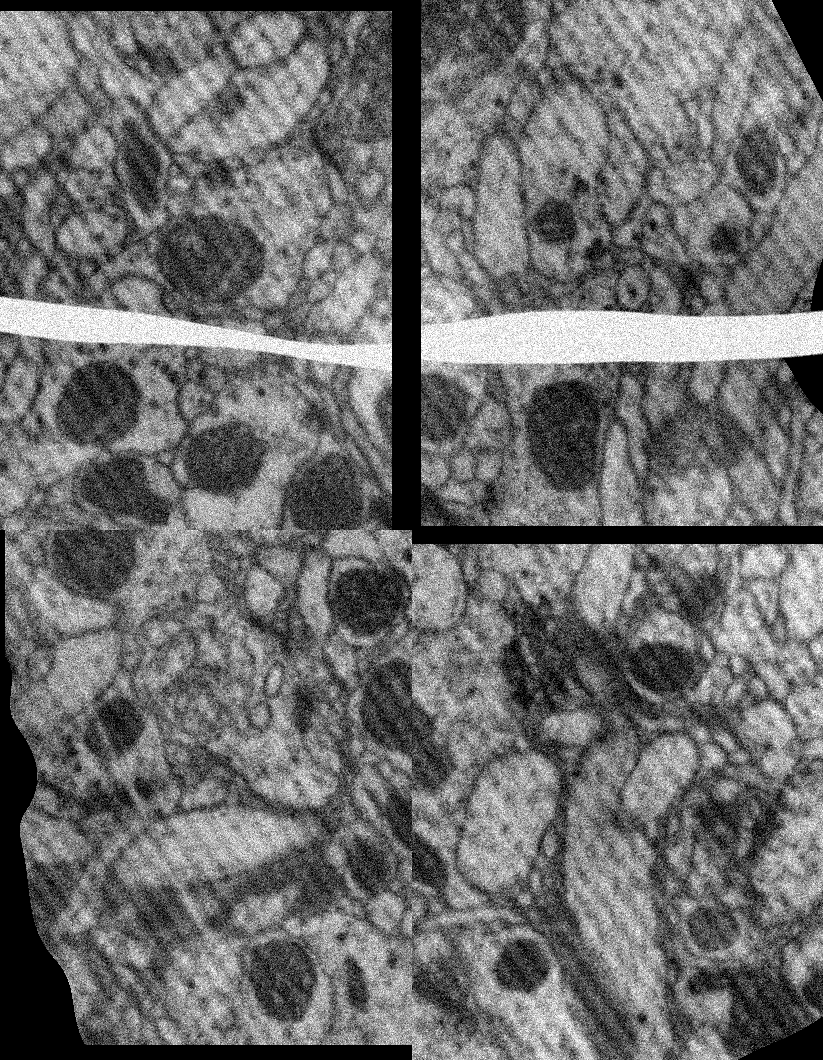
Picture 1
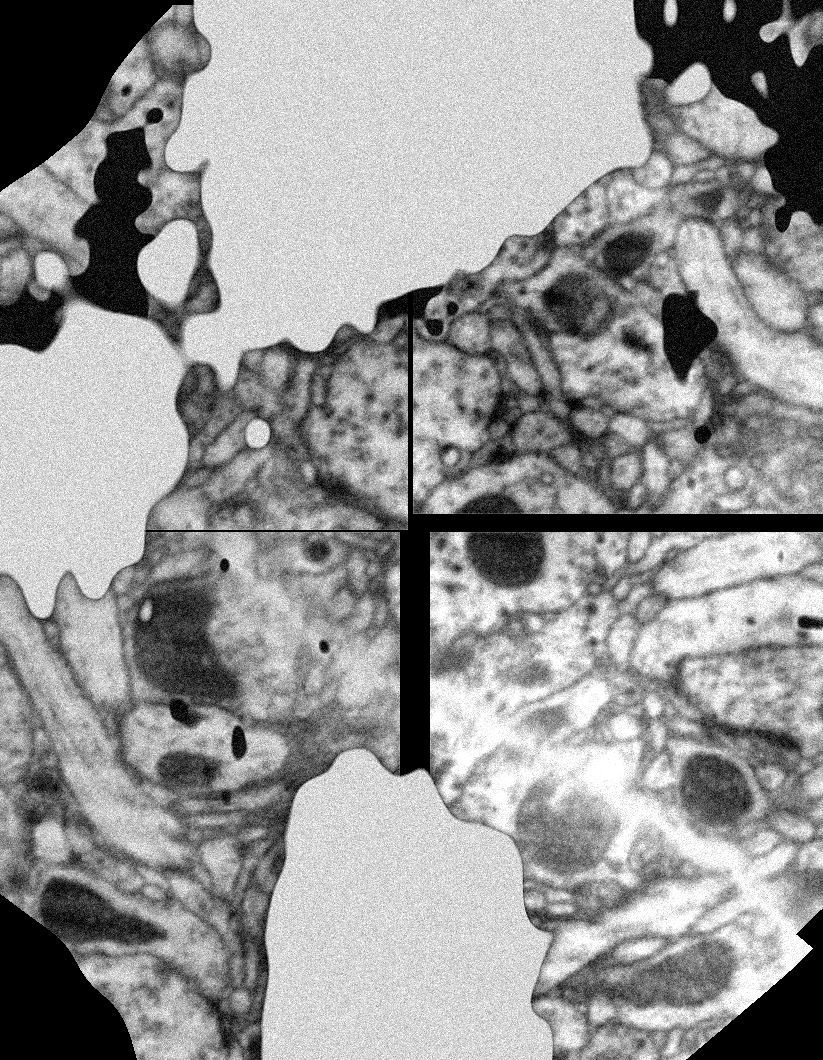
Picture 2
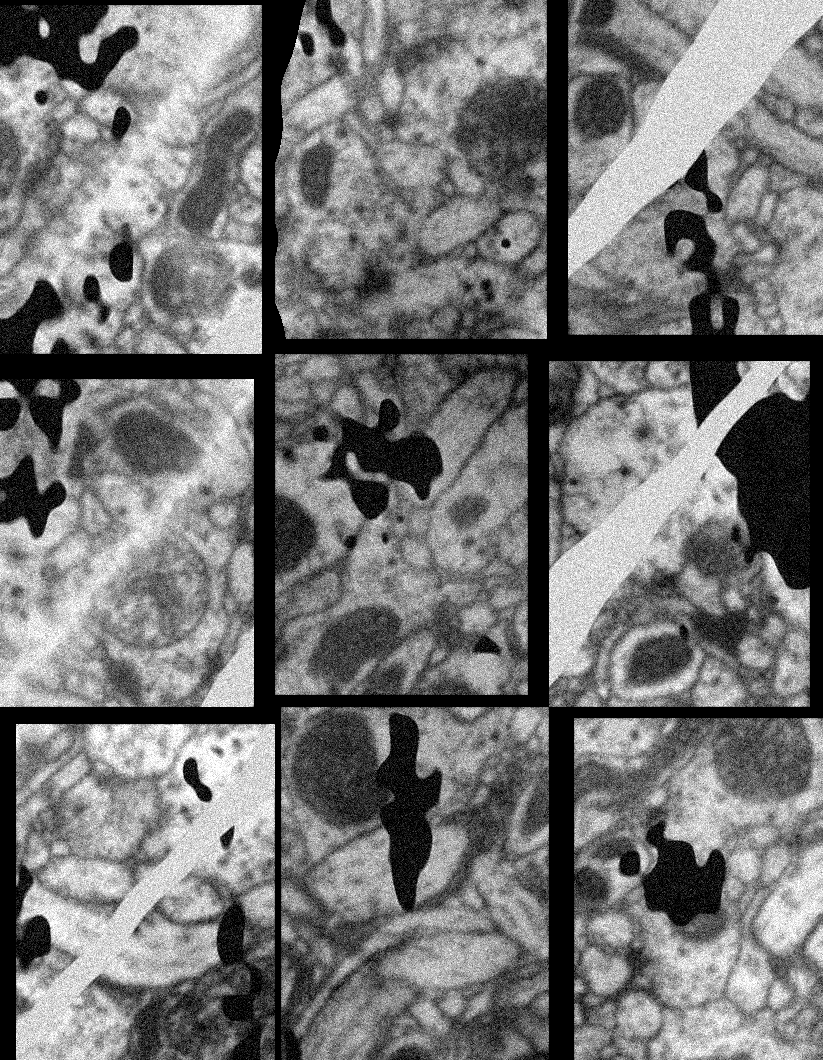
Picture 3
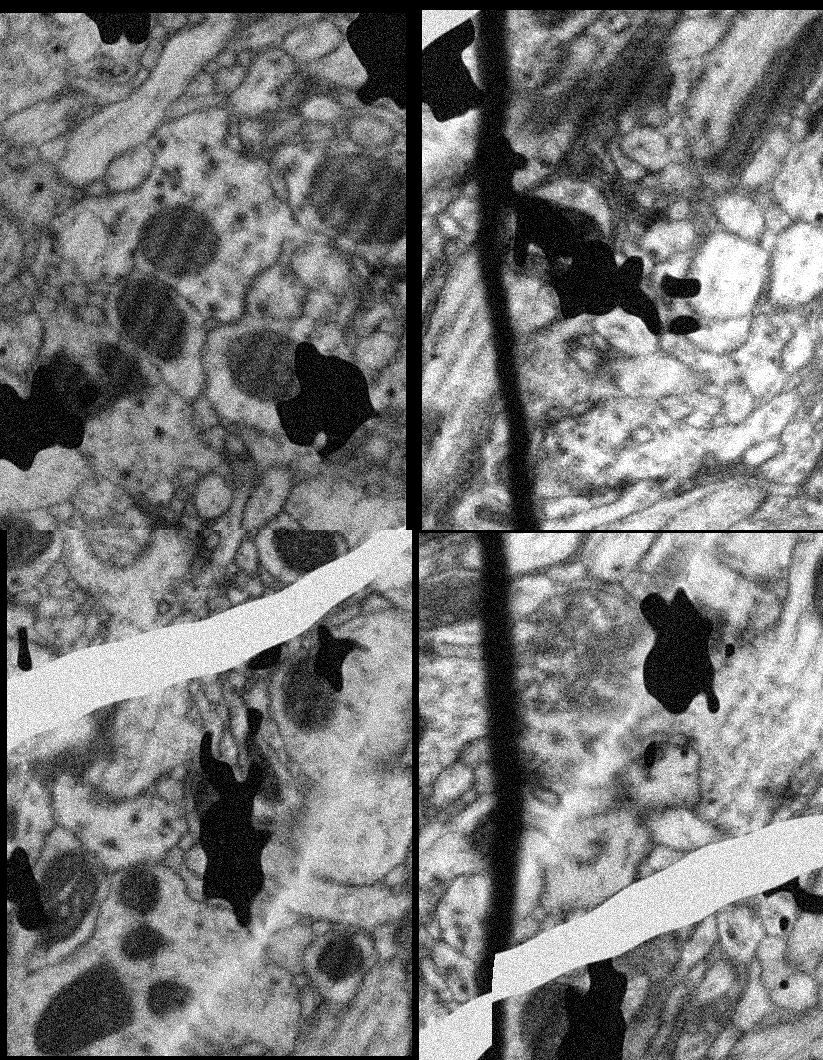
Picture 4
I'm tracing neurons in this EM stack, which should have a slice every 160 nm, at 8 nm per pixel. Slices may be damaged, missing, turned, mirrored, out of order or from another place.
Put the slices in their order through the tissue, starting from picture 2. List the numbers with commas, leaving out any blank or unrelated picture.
2, 3, 1, 4

